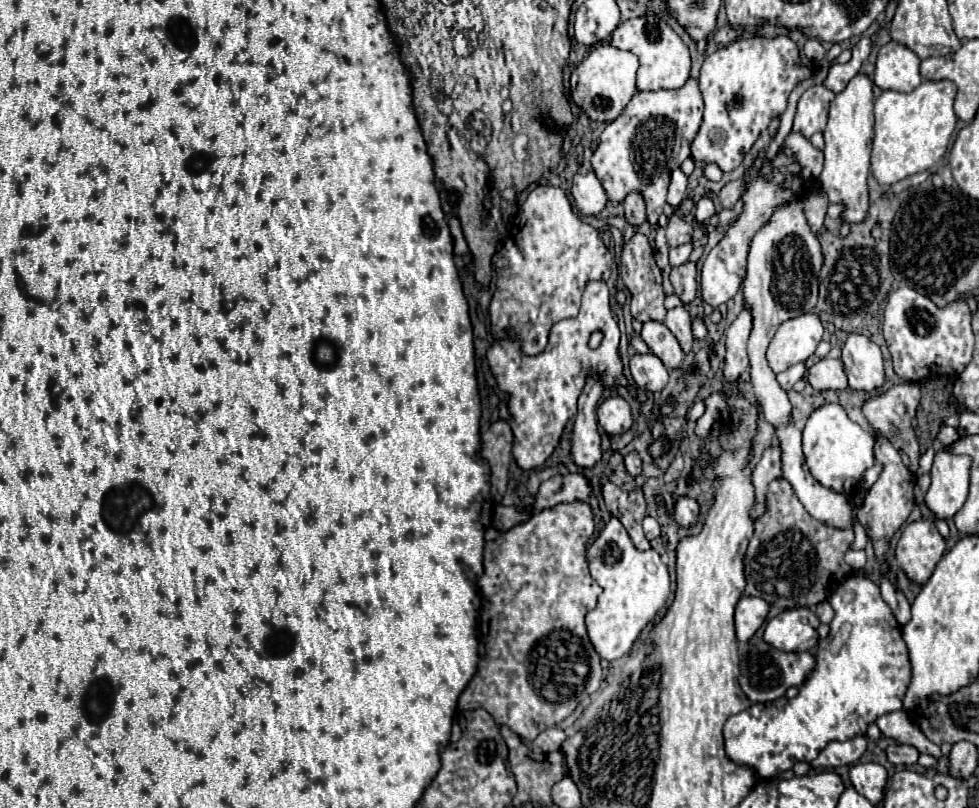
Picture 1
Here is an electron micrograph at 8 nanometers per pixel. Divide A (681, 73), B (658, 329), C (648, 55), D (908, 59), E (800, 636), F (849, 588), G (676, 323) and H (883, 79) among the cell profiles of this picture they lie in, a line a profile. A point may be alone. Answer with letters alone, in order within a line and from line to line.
A C
B
D H
E
F
G

